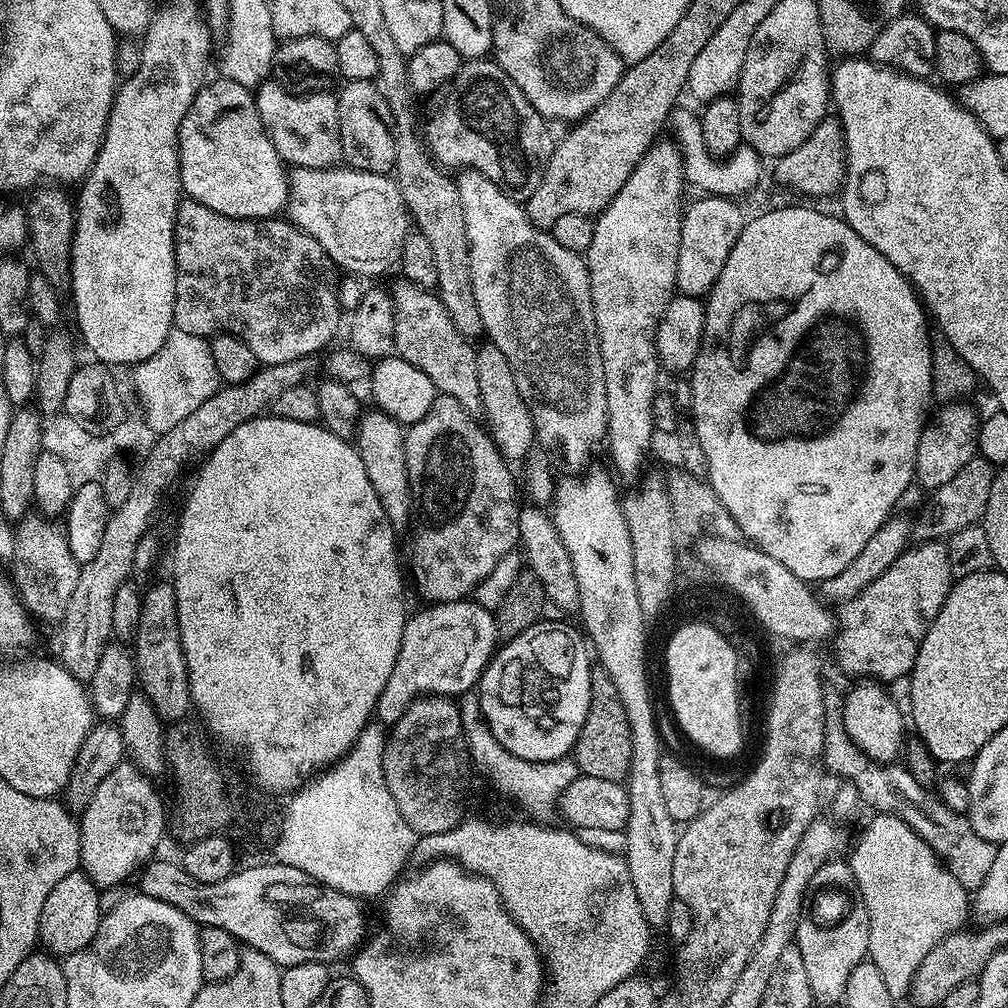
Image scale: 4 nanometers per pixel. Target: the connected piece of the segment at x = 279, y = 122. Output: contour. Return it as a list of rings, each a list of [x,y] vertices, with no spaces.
[[[265,82],[255,89],[258,118],[268,129],[281,161],[288,166],[335,168],[342,160],[339,99],[331,91],[297,94],[287,92],[280,84]]]

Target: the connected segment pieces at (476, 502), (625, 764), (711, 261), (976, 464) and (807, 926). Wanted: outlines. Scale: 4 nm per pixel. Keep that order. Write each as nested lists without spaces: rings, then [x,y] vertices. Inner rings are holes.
[[[437,395],[425,416],[407,429],[404,438],[414,528],[416,524],[416,533],[412,536],[412,564],[416,567],[416,584],[428,602],[449,604],[471,597],[478,582],[494,570],[498,558],[513,551],[520,539],[522,504],[516,501],[517,477],[516,480],[512,477],[509,461],[500,455],[481,421],[476,419],[454,398]]]
[[[596,666],[592,669],[590,678],[590,710],[586,710],[586,722],[582,722],[582,730],[572,747],[571,759],[576,761],[577,769],[590,778],[606,778],[617,782],[623,781],[628,775],[630,766],[629,723],[626,722],[626,712],[614,690],[614,682],[610,682],[610,674]]]
[[[707,194],[699,198],[701,200],[683,209],[680,218],[676,286],[683,295],[704,298],[712,291],[714,282],[718,282],[718,274],[722,274],[722,266],[726,266],[730,250],[734,250],[734,242],[738,242],[742,234],[746,215],[736,205],[739,203],[735,199]]]
[[[977,454],[950,478],[942,486],[931,489],[928,501],[920,512],[920,521],[917,519],[914,524],[914,532],[921,541],[938,540],[952,536],[958,530],[966,526],[983,521],[986,502],[990,502],[990,486],[994,482],[997,469],[983,454]]]
[[[833,858],[823,864],[810,878],[810,886],[804,891],[804,911],[800,913],[798,930],[794,943],[802,954],[802,962],[806,966],[806,974],[810,978],[810,990],[813,1001],[824,1004],[840,1004],[844,999],[844,991],[850,974],[868,956],[870,942],[870,922],[866,914],[866,906],[862,902],[862,894],[858,890],[858,882],[852,873],[851,863]],[[825,896],[834,896],[831,902],[837,912],[824,912]]]

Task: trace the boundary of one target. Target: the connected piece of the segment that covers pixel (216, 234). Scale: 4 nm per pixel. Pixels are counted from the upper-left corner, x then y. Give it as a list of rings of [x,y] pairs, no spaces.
[[[184,198],[176,208],[173,240],[176,297],[172,323],[179,331],[205,338],[221,334],[238,338],[254,350],[257,361],[264,366],[312,358],[315,352],[323,353],[333,343],[332,335],[342,315],[338,269],[326,250],[295,224],[284,218],[230,218],[210,210],[210,206],[202,206],[202,202]]]

